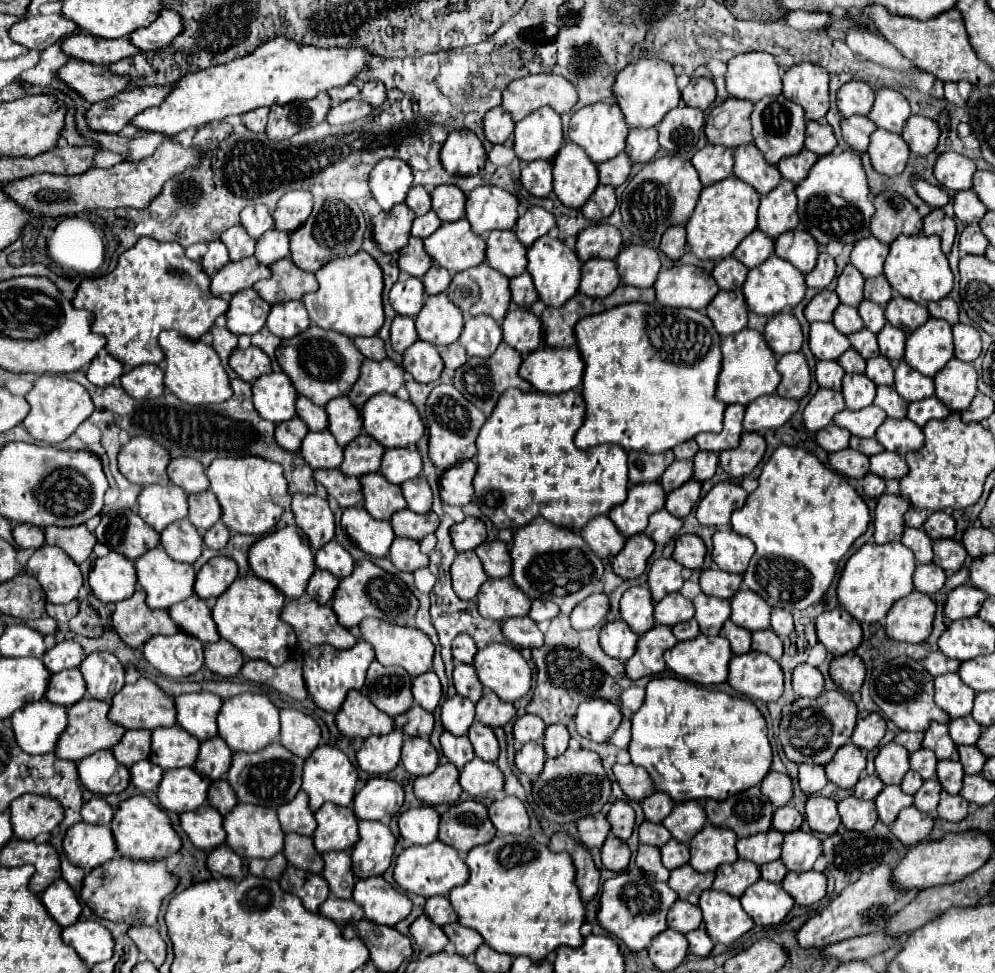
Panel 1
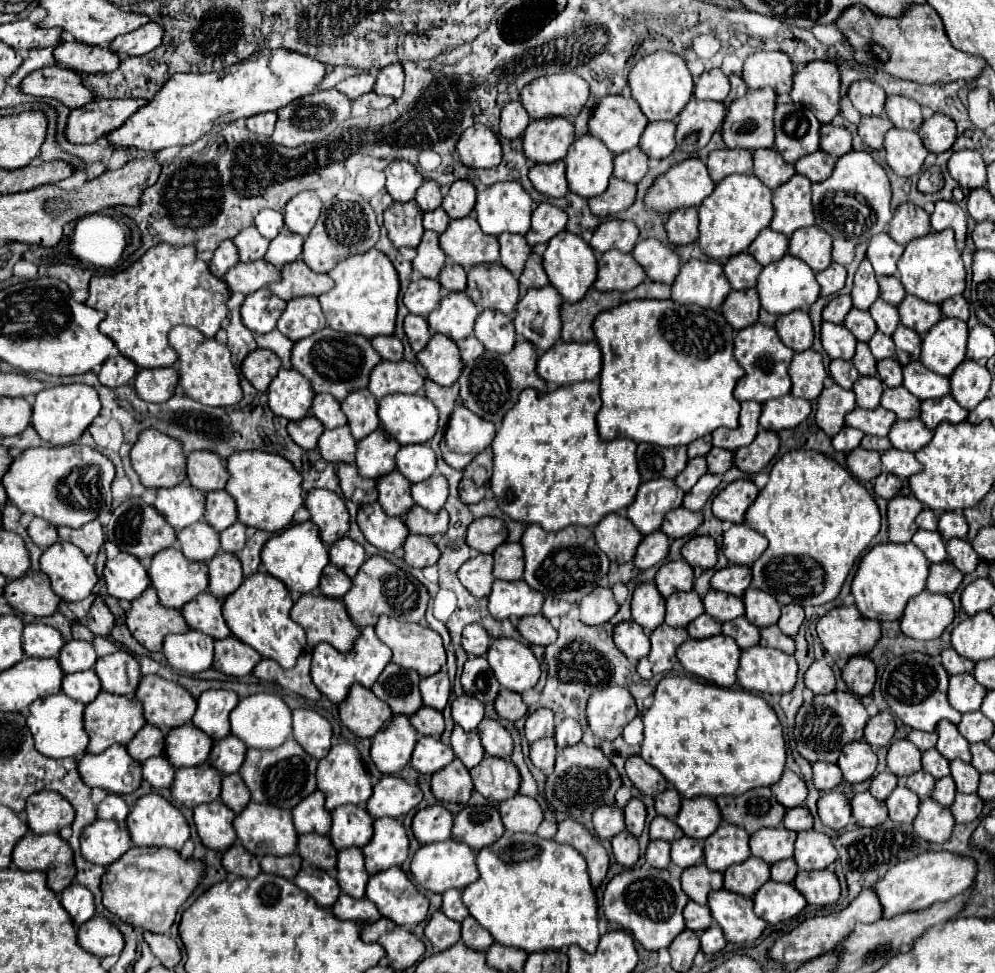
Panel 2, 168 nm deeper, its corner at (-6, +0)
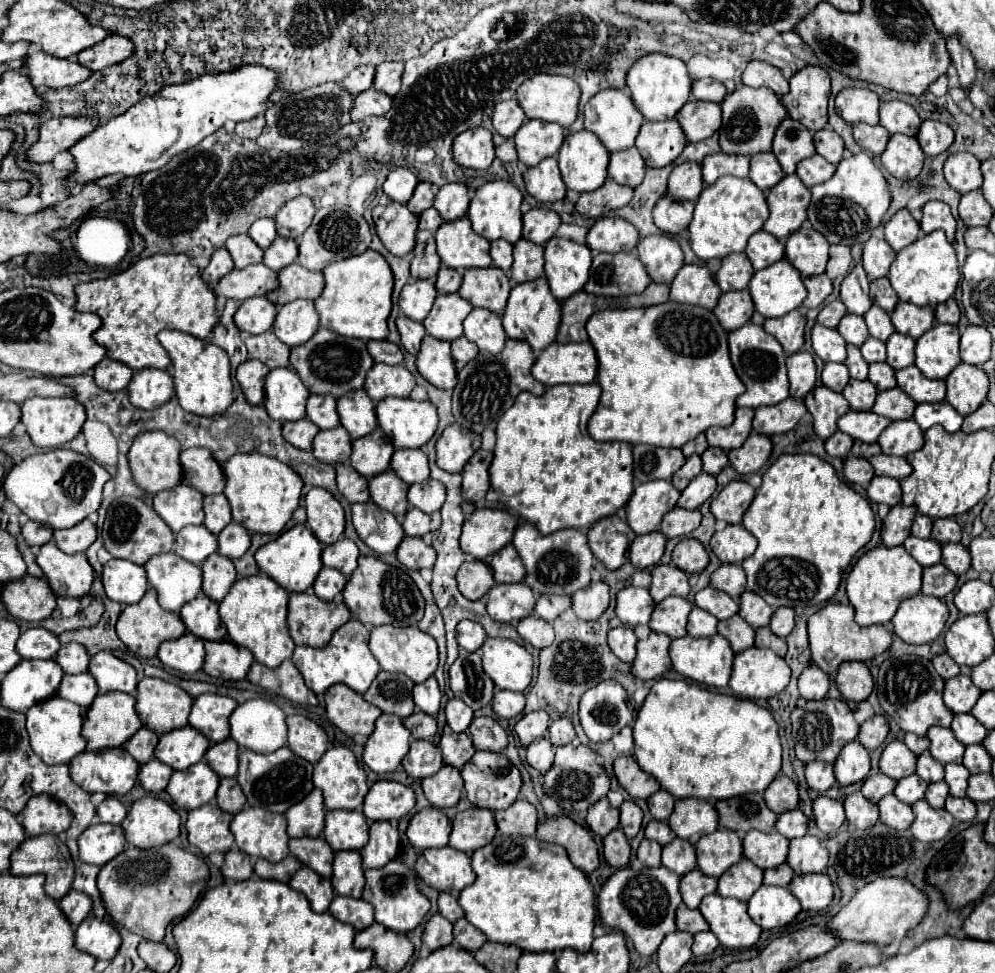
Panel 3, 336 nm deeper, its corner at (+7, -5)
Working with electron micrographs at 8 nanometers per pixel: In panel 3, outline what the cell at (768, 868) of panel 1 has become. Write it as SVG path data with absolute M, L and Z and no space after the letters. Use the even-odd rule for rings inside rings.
M783 863L783 865L779 865L779 867L767 869L763 883L765 883L765 885L781 885L781 887L787 887L787 885L791 883L793 875L795 875L793 869L791 869L787 863Z

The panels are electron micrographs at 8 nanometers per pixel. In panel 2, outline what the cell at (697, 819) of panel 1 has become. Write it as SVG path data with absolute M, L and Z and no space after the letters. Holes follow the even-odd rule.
M708 796L688 798L682 802L682 808L676 816L676 824L682 828L682 832L686 836L696 838L696 840L704 840L720 824L718 806Z

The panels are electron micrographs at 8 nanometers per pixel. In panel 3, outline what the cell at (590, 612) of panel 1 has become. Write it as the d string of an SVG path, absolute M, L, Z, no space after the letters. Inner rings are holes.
M593 581L589 587L579 589L571 599L581 621L595 621L609 605L609 585L603 581Z

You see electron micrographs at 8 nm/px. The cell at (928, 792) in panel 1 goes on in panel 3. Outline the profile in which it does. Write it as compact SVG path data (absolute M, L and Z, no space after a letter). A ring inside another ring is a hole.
M937 781L937 783L931 783L931 785L927 787L925 799L929 801L929 805L943 807L943 805L945 805L947 795L949 795L949 785L947 785L945 781Z

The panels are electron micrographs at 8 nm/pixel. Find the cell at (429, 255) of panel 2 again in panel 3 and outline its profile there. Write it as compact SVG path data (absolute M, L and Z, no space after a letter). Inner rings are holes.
M431 231L417 233L417 245L411 261L411 277L413 279L435 279L441 267L441 259L435 251L435 237Z

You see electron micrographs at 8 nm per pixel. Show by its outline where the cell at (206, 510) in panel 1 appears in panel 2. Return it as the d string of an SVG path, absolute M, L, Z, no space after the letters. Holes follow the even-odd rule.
M214 490L206 494L204 520L218 532L236 522L236 504L226 490Z

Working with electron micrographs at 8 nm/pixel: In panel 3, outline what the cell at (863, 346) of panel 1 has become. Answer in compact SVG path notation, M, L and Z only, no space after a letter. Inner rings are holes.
M869 337L863 345L861 345L861 353L865 357L867 363L873 363L873 361L885 361L885 343Z

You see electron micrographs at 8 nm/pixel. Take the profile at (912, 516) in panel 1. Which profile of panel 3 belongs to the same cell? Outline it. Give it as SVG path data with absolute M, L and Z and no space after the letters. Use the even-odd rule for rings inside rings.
M917 515L913 523L913 535L921 539L929 539L931 527L933 527L933 519L929 519L927 515Z

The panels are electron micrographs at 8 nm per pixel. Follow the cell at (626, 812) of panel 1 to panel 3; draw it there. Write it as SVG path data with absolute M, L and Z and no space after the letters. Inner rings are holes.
M625 801L621 805L621 823L619 823L619 829L629 839L633 839L639 833L641 823L643 823L643 811L641 811L641 807L637 807L633 801Z

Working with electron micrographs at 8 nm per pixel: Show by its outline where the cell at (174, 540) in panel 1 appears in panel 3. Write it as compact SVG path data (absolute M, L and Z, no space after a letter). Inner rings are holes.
M189 525L175 535L175 553L189 563L201 565L217 551L217 537L205 525Z

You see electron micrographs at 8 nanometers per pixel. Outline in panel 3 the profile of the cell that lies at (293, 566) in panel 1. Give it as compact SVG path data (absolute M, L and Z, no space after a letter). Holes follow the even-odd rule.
M295 525L285 533L281 533L277 539L259 547L259 551L255 553L255 559L259 569L267 573L271 579L275 579L285 591L299 593L299 591L309 591L311 585L315 583L323 567L321 551L323 551L323 545L317 541L313 531L307 525Z

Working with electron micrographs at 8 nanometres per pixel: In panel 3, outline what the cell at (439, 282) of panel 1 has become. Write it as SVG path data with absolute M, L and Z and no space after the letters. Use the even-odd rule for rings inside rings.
M441 267L439 273L437 273L437 279L435 279L435 287L437 291L441 293L457 293L457 289L461 287L461 273L457 269L451 269L451 267Z

